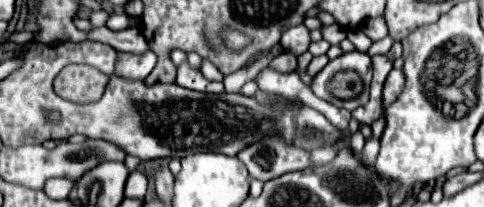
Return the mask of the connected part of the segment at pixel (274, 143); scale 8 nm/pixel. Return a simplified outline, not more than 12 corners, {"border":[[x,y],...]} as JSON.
{"border":[[264,138],[238,154],[262,182],[310,168],[310,152]]}

